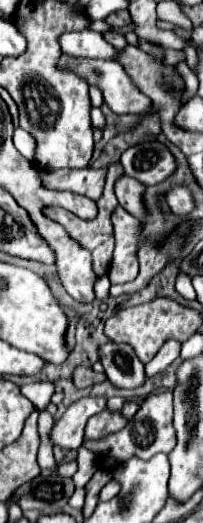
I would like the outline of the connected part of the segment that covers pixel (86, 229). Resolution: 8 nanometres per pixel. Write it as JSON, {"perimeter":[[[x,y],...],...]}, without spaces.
{"perimeter":[[[107,176],[103,196],[97,200],[99,212],[93,220],[81,220],[63,208],[45,208],[45,216],[59,222],[69,232],[69,236],[73,240],[77,240],[83,248],[87,248],[91,252],[93,272],[97,276],[107,274],[109,264],[111,264],[111,256],[113,256],[113,246],[115,246],[113,224],[109,218],[117,206],[117,198],[113,198],[115,196],[113,184],[115,184],[115,180],[111,176]]]}

